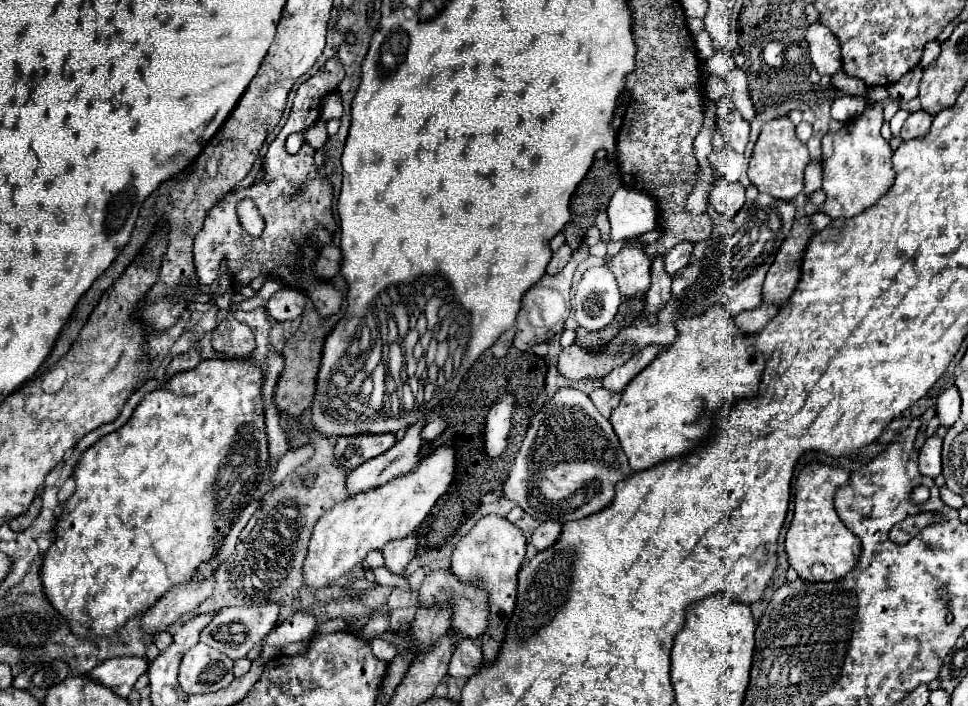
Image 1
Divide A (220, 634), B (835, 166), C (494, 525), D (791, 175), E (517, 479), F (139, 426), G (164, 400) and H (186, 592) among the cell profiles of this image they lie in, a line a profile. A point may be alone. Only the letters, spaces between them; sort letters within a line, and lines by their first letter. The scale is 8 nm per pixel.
A
B
C
D
E
F G
H

